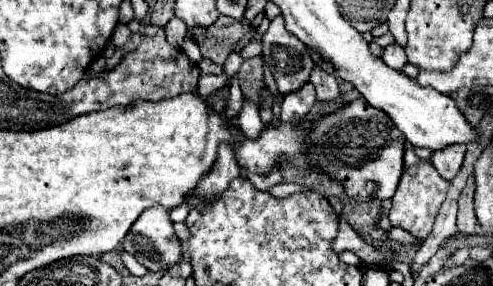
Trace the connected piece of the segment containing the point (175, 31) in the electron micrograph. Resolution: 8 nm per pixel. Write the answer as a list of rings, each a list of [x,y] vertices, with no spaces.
[[[172,18],[165,28],[166,39],[168,43],[174,48],[181,48],[184,43],[184,36],[187,33],[187,25],[181,19]]]

